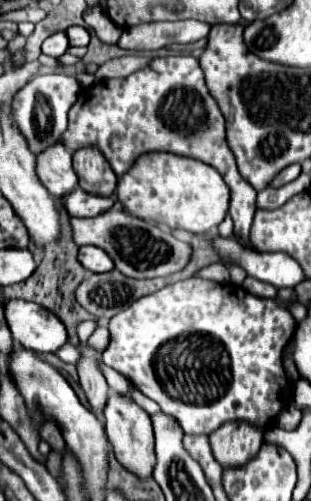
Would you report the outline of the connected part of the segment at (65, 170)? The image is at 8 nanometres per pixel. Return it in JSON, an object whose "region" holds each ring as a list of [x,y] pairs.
{"region":[[[64,144],[50,146],[38,156],[36,174],[58,200],[66,198],[78,186],[78,176],[72,168],[72,152],[66,150]]]}

